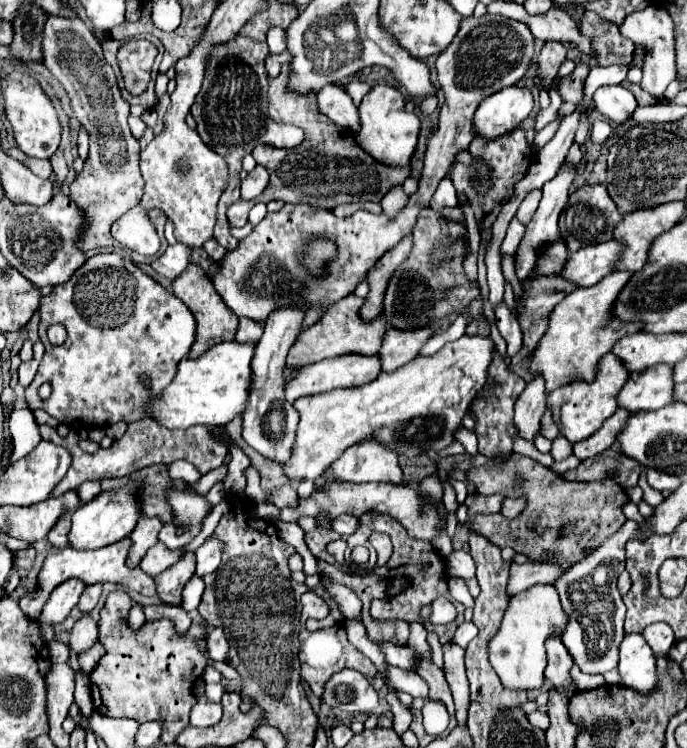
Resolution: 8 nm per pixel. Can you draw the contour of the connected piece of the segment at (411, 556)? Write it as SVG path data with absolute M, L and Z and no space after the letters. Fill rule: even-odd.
M367 514L367 516L361 516L359 518L361 526L355 534L347 536L345 540L349 542L349 548L355 548L357 544L363 544L363 536L369 536L371 532L387 532L391 536L391 542L395 546L395 552L391 556L391 560L387 562L387 570L389 572L397 572L399 576L405 576L409 578L409 588L405 590L402 595L399 595L390 600L374 600L371 603L371 618L377 620L377 622L387 622L387 620L405 620L409 624L413 622L421 622L421 616L419 616L419 610L433 602L437 596L445 596L445 598L451 598L449 596L449 588L447 588L447 574L445 574L445 564L435 564L431 560L437 558L433 546L429 542L423 542L423 540L413 540L411 536L407 536L407 530L397 522L393 520L391 516L385 516L385 514Z

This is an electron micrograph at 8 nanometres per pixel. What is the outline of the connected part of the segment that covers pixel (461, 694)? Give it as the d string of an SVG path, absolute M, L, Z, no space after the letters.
M453 642L443 646L443 660L445 660L445 678L453 692L457 722L467 722L467 708L469 708L469 682L465 676L465 650Z

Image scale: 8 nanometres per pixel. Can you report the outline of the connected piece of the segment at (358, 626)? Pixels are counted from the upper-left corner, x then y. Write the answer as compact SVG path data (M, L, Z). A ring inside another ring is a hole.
M356 620L345 621L345 628L348 640L365 656L367 656L376 667L381 677L385 677L386 662L385 655L380 651L379 647L372 643L366 632L366 628L362 622Z

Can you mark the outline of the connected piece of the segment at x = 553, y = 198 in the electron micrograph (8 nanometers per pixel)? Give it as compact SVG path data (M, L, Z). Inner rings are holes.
M563 164L561 170L557 172L557 176L555 176L553 180L549 180L549 182L543 186L543 198L541 198L541 202L539 202L539 208L537 208L535 216L531 218L531 222L525 226L525 236L523 236L523 240L521 240L521 244L519 244L517 252L515 252L515 274L517 274L519 282L527 280L527 278L535 272L539 252L541 252L545 246L553 244L553 240L557 240L557 236L559 236L557 220L559 220L559 214L561 214L563 206L567 204L569 186L571 186L573 178L575 178L575 168Z

